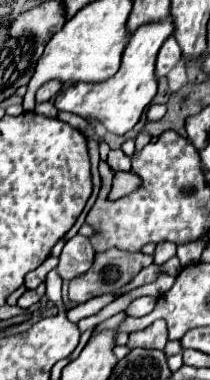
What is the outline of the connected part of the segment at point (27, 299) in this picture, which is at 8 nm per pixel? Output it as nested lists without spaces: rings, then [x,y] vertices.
[[[42,283],[42,285],[38,285],[38,289],[34,289],[34,291],[26,291],[20,299],[18,299],[18,307],[22,307],[22,309],[28,309],[30,305],[34,305],[34,303],[38,303],[40,299],[42,299],[42,295],[46,293],[46,285]]]

